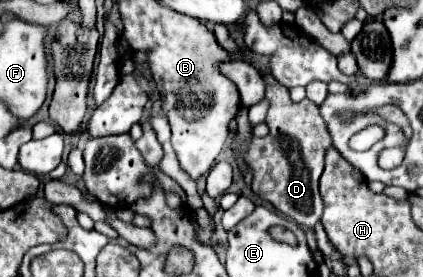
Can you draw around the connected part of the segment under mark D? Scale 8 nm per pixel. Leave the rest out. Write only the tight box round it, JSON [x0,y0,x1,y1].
[246,85,332,231]

